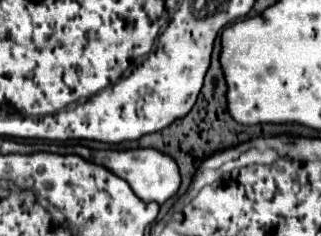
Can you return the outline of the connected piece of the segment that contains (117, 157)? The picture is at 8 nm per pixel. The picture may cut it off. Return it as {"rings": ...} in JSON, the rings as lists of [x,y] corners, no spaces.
{"rings":[[[152,147],[144,149],[104,149],[104,167],[110,171],[118,173],[118,177],[126,179],[132,187],[132,191],[142,199],[142,201],[156,201],[164,203],[172,195],[176,195],[180,187],[180,171],[174,159],[170,155],[162,155],[162,151],[154,151]]]}

